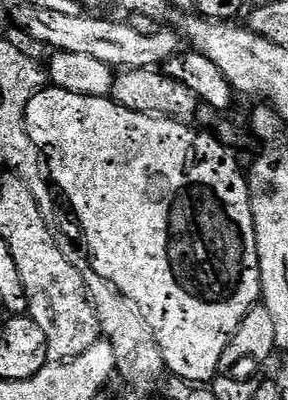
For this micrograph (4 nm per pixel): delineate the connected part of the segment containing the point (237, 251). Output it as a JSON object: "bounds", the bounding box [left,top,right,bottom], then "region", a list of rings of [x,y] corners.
{"bounds":[26,87,262,383],"region":[[[43,87],[26,108],[28,135],[32,143],[36,143],[36,147],[41,149],[53,184],[60,193],[62,188],[61,196],[63,198],[66,196],[70,200],[70,205],[78,216],[78,225],[86,236],[84,248],[96,275],[104,275],[104,279],[116,283],[116,287],[120,287],[120,291],[124,291],[128,299],[134,300],[140,306],[140,311],[160,347],[166,369],[173,376],[191,383],[210,383],[219,376],[220,355],[224,355],[224,347],[228,347],[244,315],[248,315],[251,307],[259,304],[262,295],[262,272],[256,251],[256,227],[252,219],[250,183],[247,174],[238,166],[229,144],[223,143],[213,132],[201,133],[194,128],[198,127],[185,121],[174,121],[170,117],[152,117],[148,113],[132,111],[128,107],[117,105],[110,97],[76,95],[72,91],[64,91],[57,87]]]}

